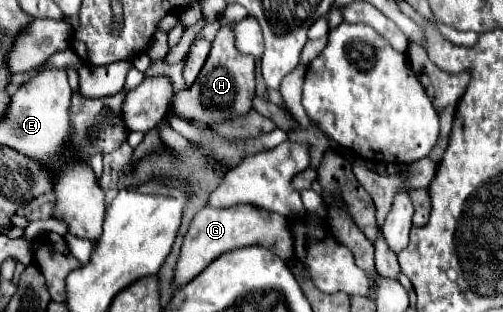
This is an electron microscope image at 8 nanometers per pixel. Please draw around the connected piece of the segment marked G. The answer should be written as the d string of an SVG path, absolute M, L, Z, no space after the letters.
M235 205L231 209L211 209L211 207L201 209L191 219L189 231L183 237L181 253L175 265L173 285L183 287L219 255L241 249L241 247L251 247L251 245L263 245L283 261L293 259L293 239L287 231L285 219L271 219L269 211L257 209L253 205Z

